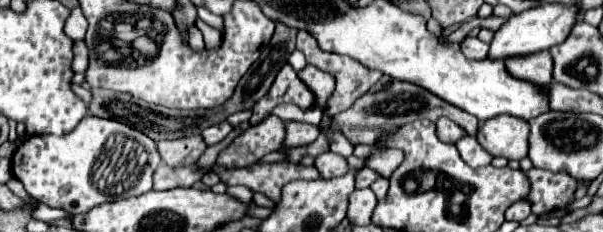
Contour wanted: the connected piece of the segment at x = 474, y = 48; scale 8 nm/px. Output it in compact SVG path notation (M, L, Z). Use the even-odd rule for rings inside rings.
M465 38L465 40L461 42L461 50L463 50L465 56L471 58L471 60L485 60L489 46L483 44L479 38Z

